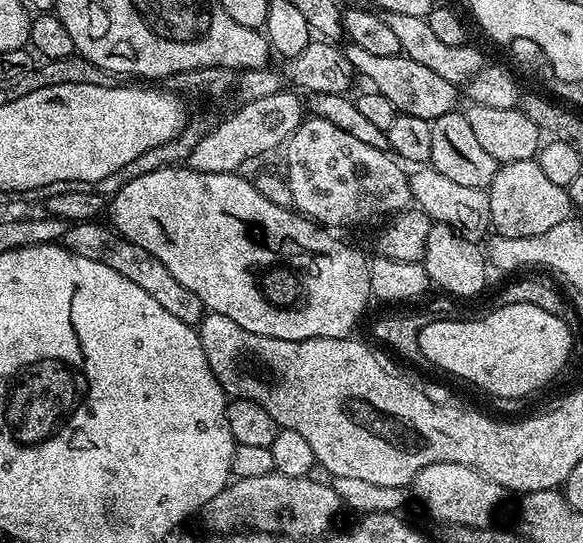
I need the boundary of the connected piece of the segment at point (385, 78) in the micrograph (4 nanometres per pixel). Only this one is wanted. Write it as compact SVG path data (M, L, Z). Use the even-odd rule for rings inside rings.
M350 42L344 45L344 50L354 71L358 75L363 74L372 83L370 85L374 91L388 98L398 113L432 122L456 109L456 85L447 78L440 77L435 70L428 69L423 63L415 62L404 54L376 56Z

